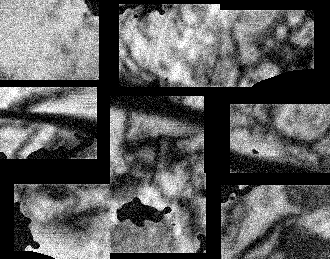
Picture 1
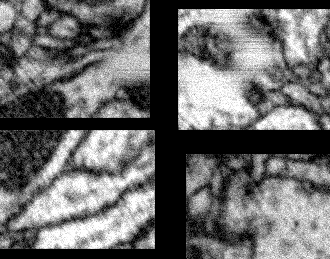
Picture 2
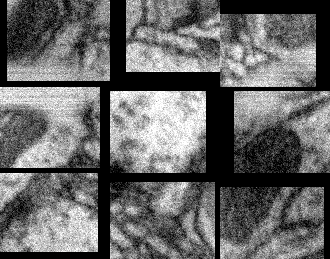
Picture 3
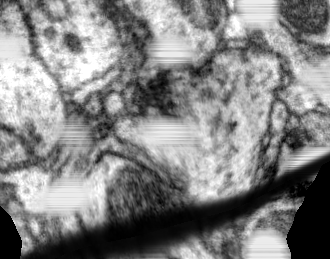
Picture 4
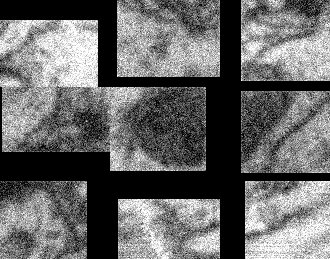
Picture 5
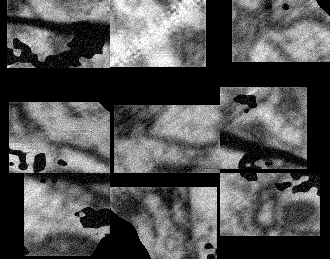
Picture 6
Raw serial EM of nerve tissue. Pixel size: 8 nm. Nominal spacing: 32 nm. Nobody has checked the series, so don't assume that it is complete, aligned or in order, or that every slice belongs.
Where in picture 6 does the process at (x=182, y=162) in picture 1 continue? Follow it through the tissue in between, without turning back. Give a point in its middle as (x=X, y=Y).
(x=264, y=216)

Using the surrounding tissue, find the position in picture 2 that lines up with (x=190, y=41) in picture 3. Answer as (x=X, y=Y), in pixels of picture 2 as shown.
(x=325, y=174)

